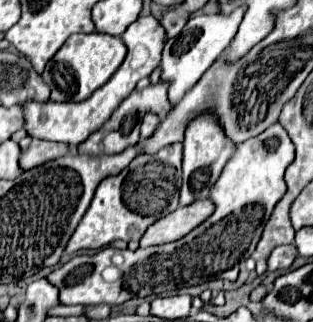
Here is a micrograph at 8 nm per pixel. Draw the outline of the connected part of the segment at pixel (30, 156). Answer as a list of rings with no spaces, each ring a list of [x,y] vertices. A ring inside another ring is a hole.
[[[33,139],[29,149],[21,153],[19,165],[23,169],[33,169],[33,167],[37,167],[41,163],[47,163],[51,159],[63,157],[69,151],[71,151],[71,145],[59,145],[57,141],[39,141],[39,139]]]

